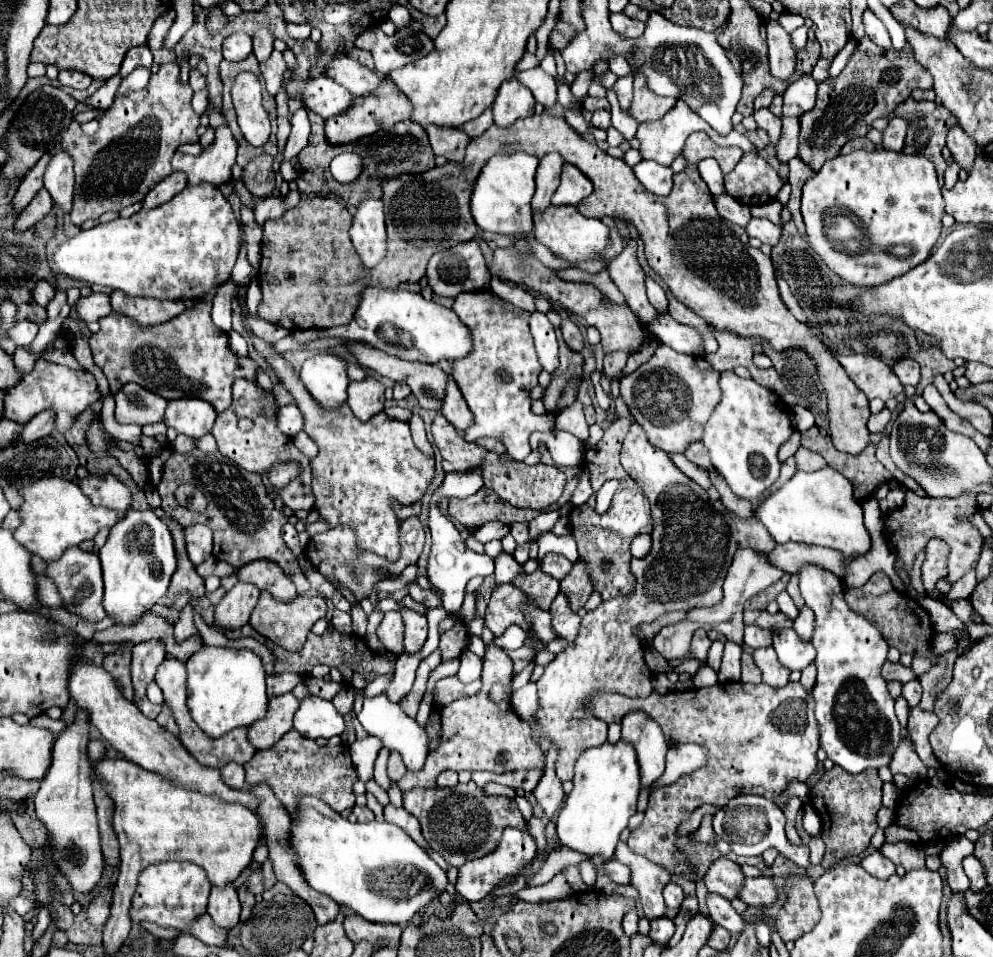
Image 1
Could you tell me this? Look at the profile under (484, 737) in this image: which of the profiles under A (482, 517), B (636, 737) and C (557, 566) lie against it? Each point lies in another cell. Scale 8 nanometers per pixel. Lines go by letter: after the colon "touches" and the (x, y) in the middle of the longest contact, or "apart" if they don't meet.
A: apart
B: apart
C: apart

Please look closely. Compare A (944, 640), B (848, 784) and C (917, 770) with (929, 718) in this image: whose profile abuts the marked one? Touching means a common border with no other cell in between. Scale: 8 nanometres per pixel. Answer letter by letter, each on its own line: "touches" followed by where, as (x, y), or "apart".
A: apart
B: apart
C: touches (915, 750)

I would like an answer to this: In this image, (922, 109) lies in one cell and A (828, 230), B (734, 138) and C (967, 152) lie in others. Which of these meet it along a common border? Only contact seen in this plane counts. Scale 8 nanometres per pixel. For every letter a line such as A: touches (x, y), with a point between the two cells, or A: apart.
A: touches (927, 159)
B: apart
C: touches (948, 133)

